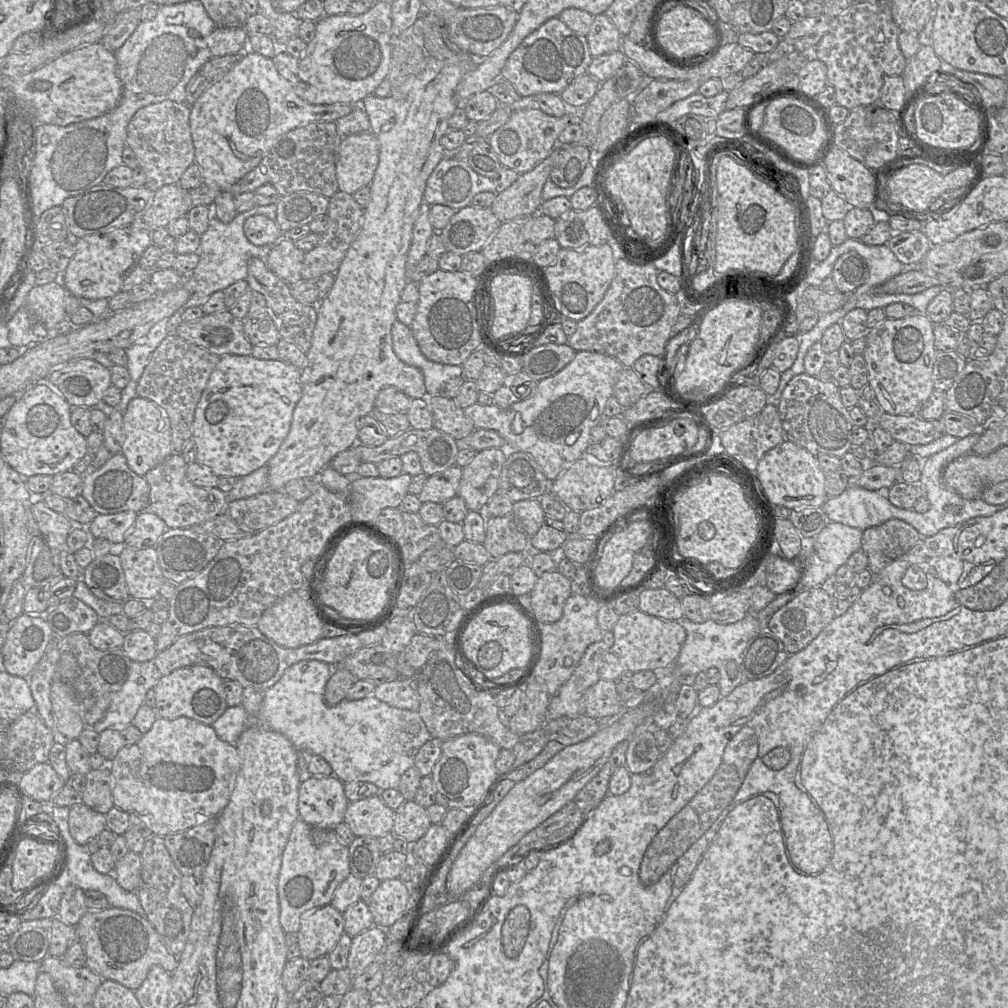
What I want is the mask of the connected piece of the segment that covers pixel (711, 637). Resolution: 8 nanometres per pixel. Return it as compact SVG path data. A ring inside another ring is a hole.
M748 613L742 620L732 624L720 624L712 619L696 623L684 616L673 621L678 621L686 631L686 640L672 666L673 673L685 680L690 680L696 674L715 667L720 673L717 685L722 697L729 695L744 682L743 652L748 643L761 631L761 623L757 619L757 613Z

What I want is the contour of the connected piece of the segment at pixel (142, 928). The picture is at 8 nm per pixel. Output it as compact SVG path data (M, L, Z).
M108 906L104 910L88 910L76 928L77 941L86 954L86 966L102 977L136 990L149 970L159 965L169 973L178 966L178 956L172 954L146 917L129 909Z

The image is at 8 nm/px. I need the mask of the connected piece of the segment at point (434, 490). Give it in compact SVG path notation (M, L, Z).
M454 465L440 473L428 476L421 492L417 495L422 503L444 503L457 495L462 468Z

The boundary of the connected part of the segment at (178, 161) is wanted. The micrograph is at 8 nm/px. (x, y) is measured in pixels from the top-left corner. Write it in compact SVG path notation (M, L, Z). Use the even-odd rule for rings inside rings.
M164 100L140 108L128 124L126 145L131 148L139 167L145 172L146 187L153 192L164 185L179 184L185 170L195 163L190 113L190 105Z

